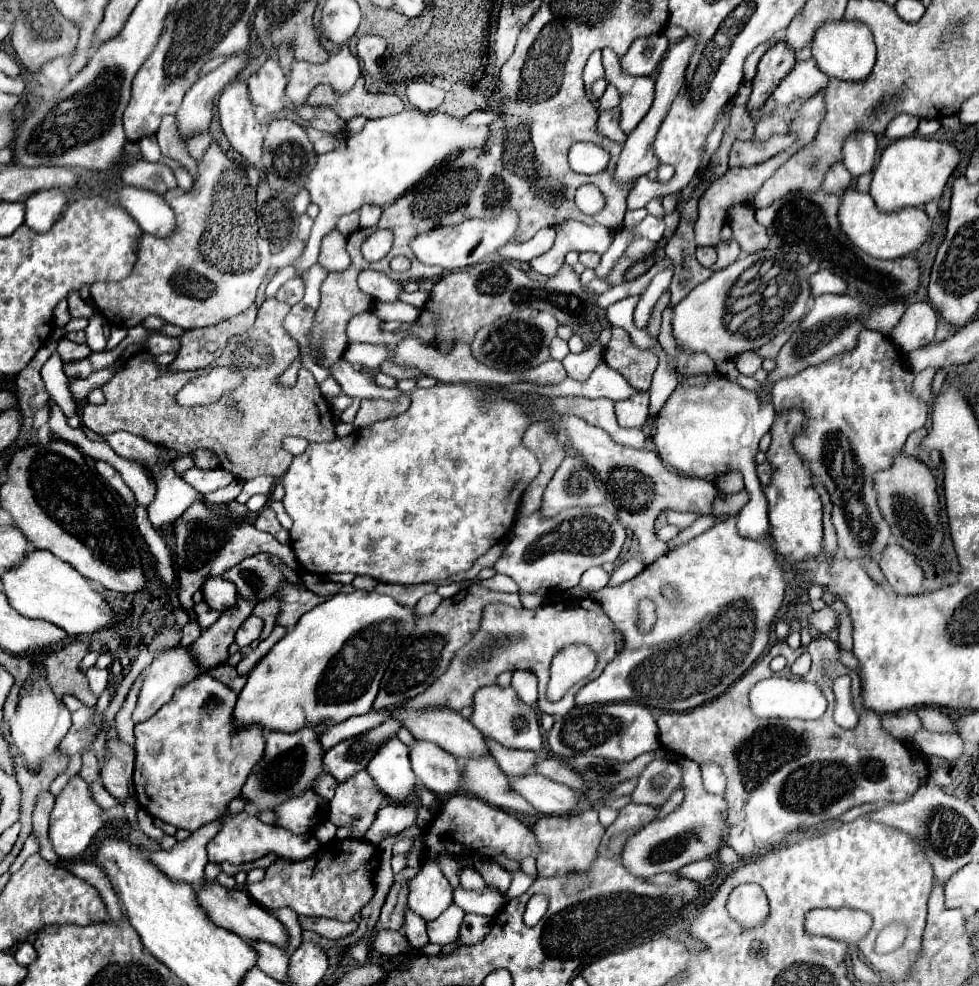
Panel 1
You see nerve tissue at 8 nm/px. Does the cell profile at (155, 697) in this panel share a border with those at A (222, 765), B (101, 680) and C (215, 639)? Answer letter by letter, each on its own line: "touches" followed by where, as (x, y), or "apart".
A: touches (170, 698)
B: apart
C: touches (193, 658)

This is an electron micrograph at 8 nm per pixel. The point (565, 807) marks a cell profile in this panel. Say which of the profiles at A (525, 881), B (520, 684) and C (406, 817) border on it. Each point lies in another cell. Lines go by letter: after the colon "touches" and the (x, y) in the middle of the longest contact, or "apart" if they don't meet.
A: apart
B: apart
C: apart

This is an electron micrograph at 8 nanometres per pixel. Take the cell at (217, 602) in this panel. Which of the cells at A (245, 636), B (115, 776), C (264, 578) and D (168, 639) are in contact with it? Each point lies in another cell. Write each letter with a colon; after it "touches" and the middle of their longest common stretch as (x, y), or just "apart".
A: apart
B: apart
C: touches (231, 582)
D: apart

